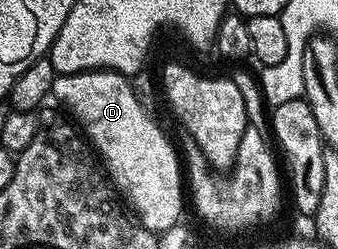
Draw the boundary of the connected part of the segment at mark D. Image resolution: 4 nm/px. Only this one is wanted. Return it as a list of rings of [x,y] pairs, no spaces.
[[[88,70],[82,74],[61,74],[56,77],[51,94],[53,98],[64,102],[71,109],[70,117],[78,123],[81,130],[83,125],[82,133],[97,151],[116,191],[125,198],[127,194],[126,201],[128,203],[131,201],[135,205],[133,214],[137,221],[145,228],[164,232],[180,221],[179,213],[183,210],[185,178],[181,173],[181,158],[177,150],[171,147],[170,140],[163,135],[162,128],[147,115],[147,110],[139,103],[134,88],[127,82],[130,81],[124,75],[116,74],[113,70]]]

